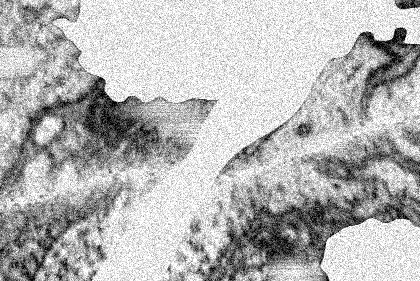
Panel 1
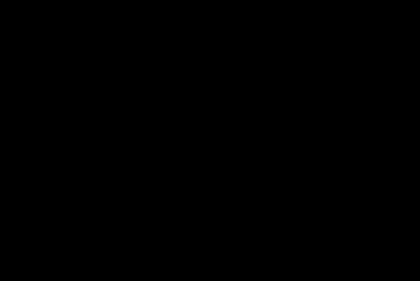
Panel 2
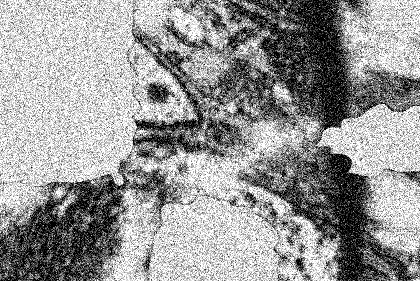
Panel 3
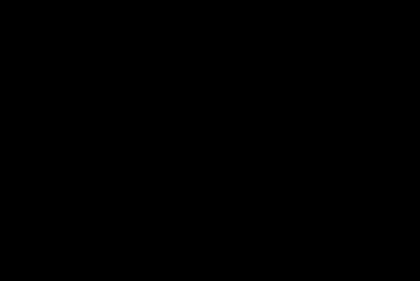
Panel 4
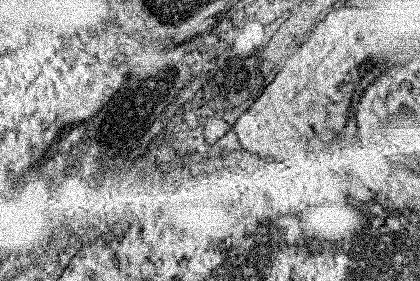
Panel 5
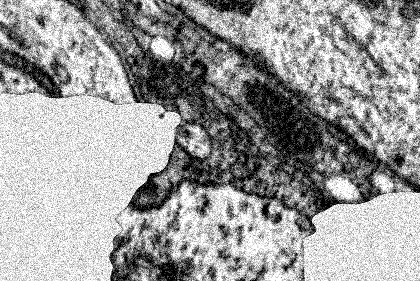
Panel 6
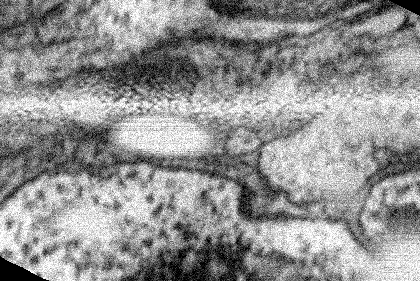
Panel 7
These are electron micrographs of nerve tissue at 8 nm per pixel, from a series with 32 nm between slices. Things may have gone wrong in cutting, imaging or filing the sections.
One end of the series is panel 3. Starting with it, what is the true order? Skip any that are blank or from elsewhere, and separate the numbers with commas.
3, 1, 5, 7, 6

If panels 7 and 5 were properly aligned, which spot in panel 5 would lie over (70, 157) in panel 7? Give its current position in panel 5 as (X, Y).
(84, 241)

